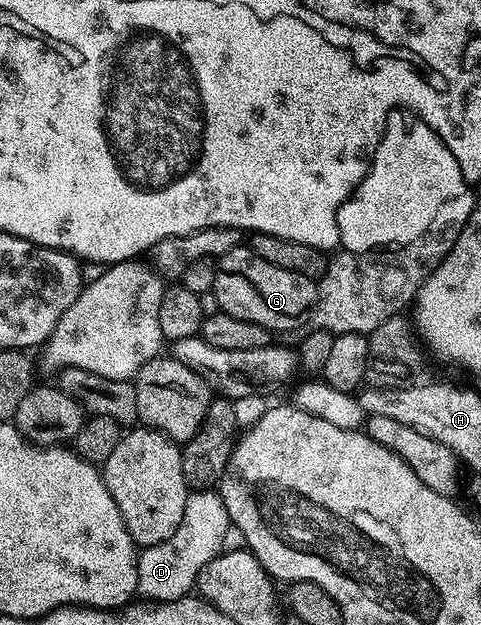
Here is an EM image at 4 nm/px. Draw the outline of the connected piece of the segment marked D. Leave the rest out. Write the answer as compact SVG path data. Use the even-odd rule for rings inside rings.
M196 489L188 493L185 514L173 536L161 544L146 546L139 553L138 595L157 604L186 597L196 587L199 574L209 560L223 552L228 532L231 532L228 510L216 489Z

